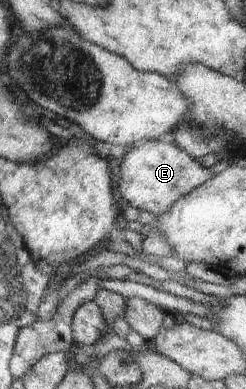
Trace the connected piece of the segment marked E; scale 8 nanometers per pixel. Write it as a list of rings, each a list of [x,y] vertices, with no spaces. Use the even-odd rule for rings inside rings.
[[[170,139],[143,141],[124,156],[119,168],[119,193],[133,207],[160,215],[207,181],[212,174]]]

